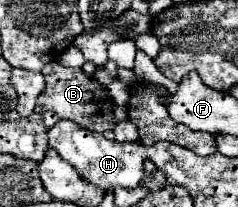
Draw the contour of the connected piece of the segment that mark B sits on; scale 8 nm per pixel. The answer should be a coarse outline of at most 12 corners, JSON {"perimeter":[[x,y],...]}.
{"perimeter":[[42,68],[36,112],[94,132],[114,128],[108,90],[82,68]]}

